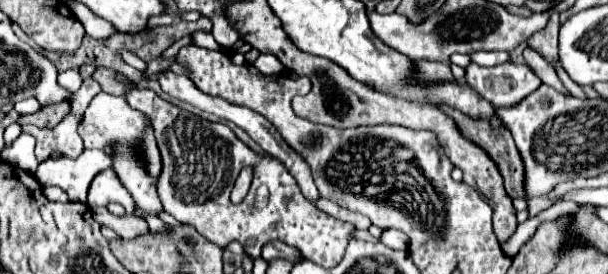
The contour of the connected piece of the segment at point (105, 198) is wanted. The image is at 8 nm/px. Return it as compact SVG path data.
M105 169L93 179L87 197L89 207L107 207L109 203L121 203L129 215L135 213L135 203L131 201L131 193L127 193L119 177L115 177L113 169Z

